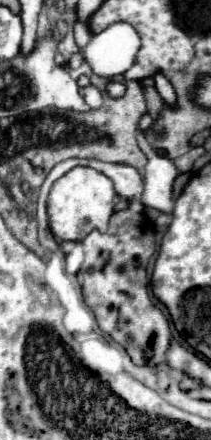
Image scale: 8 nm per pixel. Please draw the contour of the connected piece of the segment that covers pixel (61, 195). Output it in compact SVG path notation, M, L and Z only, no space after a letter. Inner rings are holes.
M74 167L52 185L48 197L48 221L58 241L82 241L94 229L106 229L110 213L114 213L114 185L112 181L90 167Z

